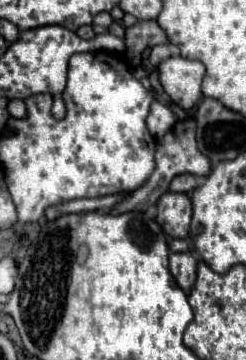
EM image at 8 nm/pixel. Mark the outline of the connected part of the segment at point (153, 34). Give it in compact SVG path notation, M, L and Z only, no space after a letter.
M138 21L136 25L126 29L126 47L130 63L138 63L142 59L142 51L160 43L168 43L164 29L156 21Z

